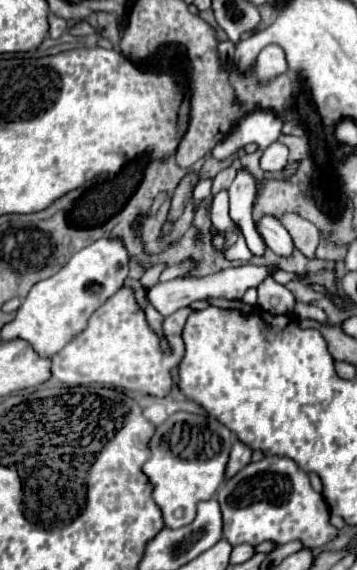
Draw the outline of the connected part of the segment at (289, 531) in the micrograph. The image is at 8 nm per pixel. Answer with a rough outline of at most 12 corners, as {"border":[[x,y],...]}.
{"border":[[265,456],[217,490],[223,538],[323,548],[329,508],[291,460]]}

